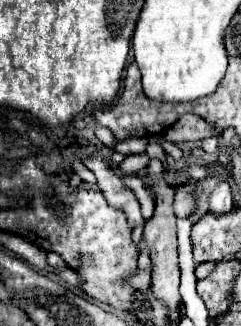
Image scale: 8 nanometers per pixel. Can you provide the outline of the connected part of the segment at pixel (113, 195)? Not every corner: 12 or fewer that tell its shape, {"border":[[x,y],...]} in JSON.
{"border":[[102,156],[82,160],[96,174],[108,204],[122,210],[132,228],[144,226],[134,192]]}

